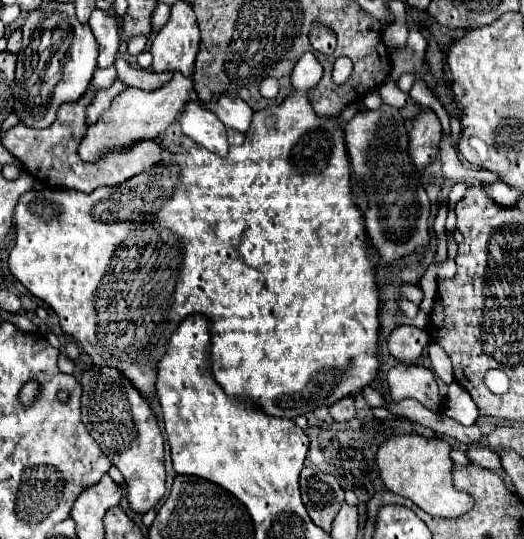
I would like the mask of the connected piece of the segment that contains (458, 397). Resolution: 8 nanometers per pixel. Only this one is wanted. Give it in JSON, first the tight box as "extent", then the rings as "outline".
{"extent":[444,383,478,425],"outline":[[[450,383],[448,395],[446,395],[446,405],[444,405],[444,415],[456,419],[462,425],[472,425],[478,419],[478,407],[472,401],[472,397],[454,383]]]}

